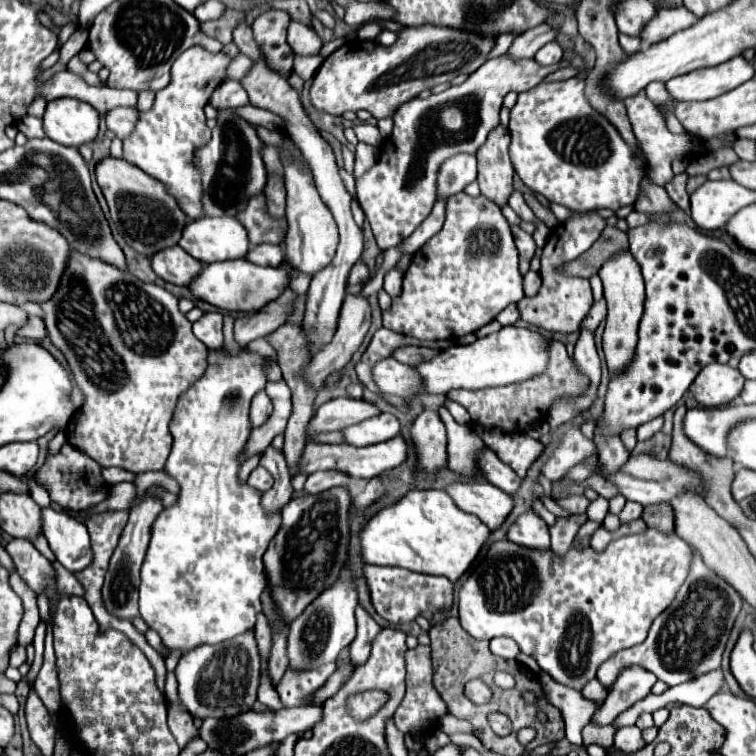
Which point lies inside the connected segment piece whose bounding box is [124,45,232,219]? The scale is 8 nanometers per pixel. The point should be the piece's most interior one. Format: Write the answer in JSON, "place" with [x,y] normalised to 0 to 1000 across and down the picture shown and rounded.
{"place":[214,192]}

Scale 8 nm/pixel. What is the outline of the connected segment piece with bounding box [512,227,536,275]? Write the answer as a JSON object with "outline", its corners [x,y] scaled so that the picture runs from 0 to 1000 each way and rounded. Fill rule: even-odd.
{"outline":[[[677,300],[677,311],[680,311],[680,319],[683,319],[685,335],[688,335],[688,361],[696,364],[698,356],[701,356],[701,343],[706,340],[706,332],[709,332],[706,316],[696,306],[690,306],[688,300]]]}

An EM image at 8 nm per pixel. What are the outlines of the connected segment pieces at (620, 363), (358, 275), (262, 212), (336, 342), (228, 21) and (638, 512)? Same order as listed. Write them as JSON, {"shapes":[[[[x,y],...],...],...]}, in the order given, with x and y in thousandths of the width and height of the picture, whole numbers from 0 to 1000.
{"shapes":[[[[833,332],[812,337],[799,348],[791,364],[799,374],[799,393],[804,403],[799,433],[799,470],[807,493],[823,493],[823,488],[839,475],[839,456],[844,454],[844,427],[852,414],[852,369],[847,361],[847,351]]],[[[479,345],[468,348],[468,353],[463,356],[463,372],[460,372],[460,377],[484,374],[484,369],[487,369],[487,353],[484,353]]],[[[347,255],[336,258],[328,266],[325,276],[320,276],[320,282],[312,290],[328,306],[331,324],[341,324],[341,321],[368,321],[370,324],[376,319],[378,290],[362,292],[362,287],[352,282],[352,266]]],[[[460,388],[460,390],[455,393],[455,403],[452,403],[452,409],[450,409],[447,435],[444,435],[444,440],[442,440],[442,448],[437,451],[437,456],[429,456],[429,459],[413,472],[413,478],[407,480],[407,485],[405,485],[405,491],[402,491],[402,499],[405,499],[405,504],[410,507],[410,512],[423,515],[423,512],[429,509],[431,499],[434,499],[439,491],[452,488],[452,485],[466,475],[466,470],[471,467],[471,462],[476,459],[476,454],[481,451],[487,435],[489,435],[489,401],[487,401],[487,396],[479,393],[476,388],[471,388],[471,390]]],[[[299,12],[299,17],[286,25],[286,28],[275,28],[275,30],[267,30],[267,41],[283,52],[288,52],[291,57],[304,57],[307,54],[307,44],[310,44],[310,33],[315,28],[323,28],[325,20],[320,15],[310,15],[310,12]]],[[[828,663],[823,679],[820,679],[820,689],[823,692],[833,692],[839,687],[847,687],[849,684],[849,668],[847,665],[839,665],[839,663]]]]}

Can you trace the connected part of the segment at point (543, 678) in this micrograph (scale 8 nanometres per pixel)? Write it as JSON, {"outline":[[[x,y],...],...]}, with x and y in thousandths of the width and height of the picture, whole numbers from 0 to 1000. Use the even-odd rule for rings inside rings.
{"outline":[[[712,890],[712,903],[717,906],[717,917],[722,917],[722,927],[738,935],[743,951],[749,956],[749,978],[757,985],[770,985],[770,962],[783,951],[786,940],[794,935],[783,927],[775,927],[767,914],[754,911],[749,906],[738,906],[725,890]]]}

